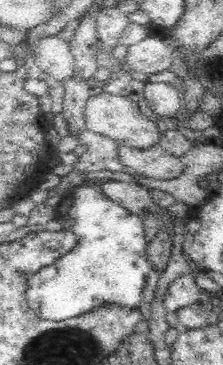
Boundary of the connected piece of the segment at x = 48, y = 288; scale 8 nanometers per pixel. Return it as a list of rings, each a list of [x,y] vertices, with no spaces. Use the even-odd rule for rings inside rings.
[[[99,185],[77,188],[56,207],[55,218],[78,239],[76,247],[55,264],[33,274],[26,289],[27,303],[42,320],[60,322],[79,317],[103,304],[139,308],[147,275],[152,269],[147,258],[141,216],[109,199]]]

